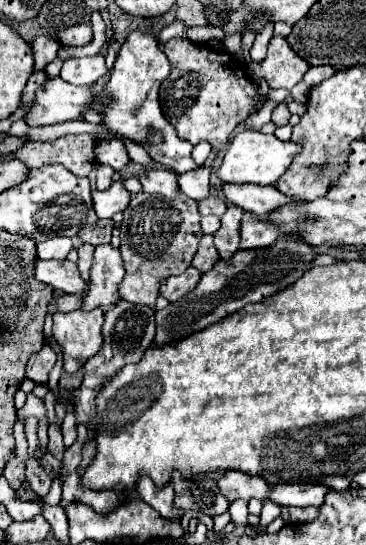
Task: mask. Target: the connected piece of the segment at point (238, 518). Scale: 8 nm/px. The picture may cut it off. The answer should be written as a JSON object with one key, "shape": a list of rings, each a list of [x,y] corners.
{"shape":[[[238,499],[231,503],[229,506],[229,513],[231,516],[231,522],[233,522],[236,526],[246,526],[248,524],[247,516],[249,512],[246,501]]]}

